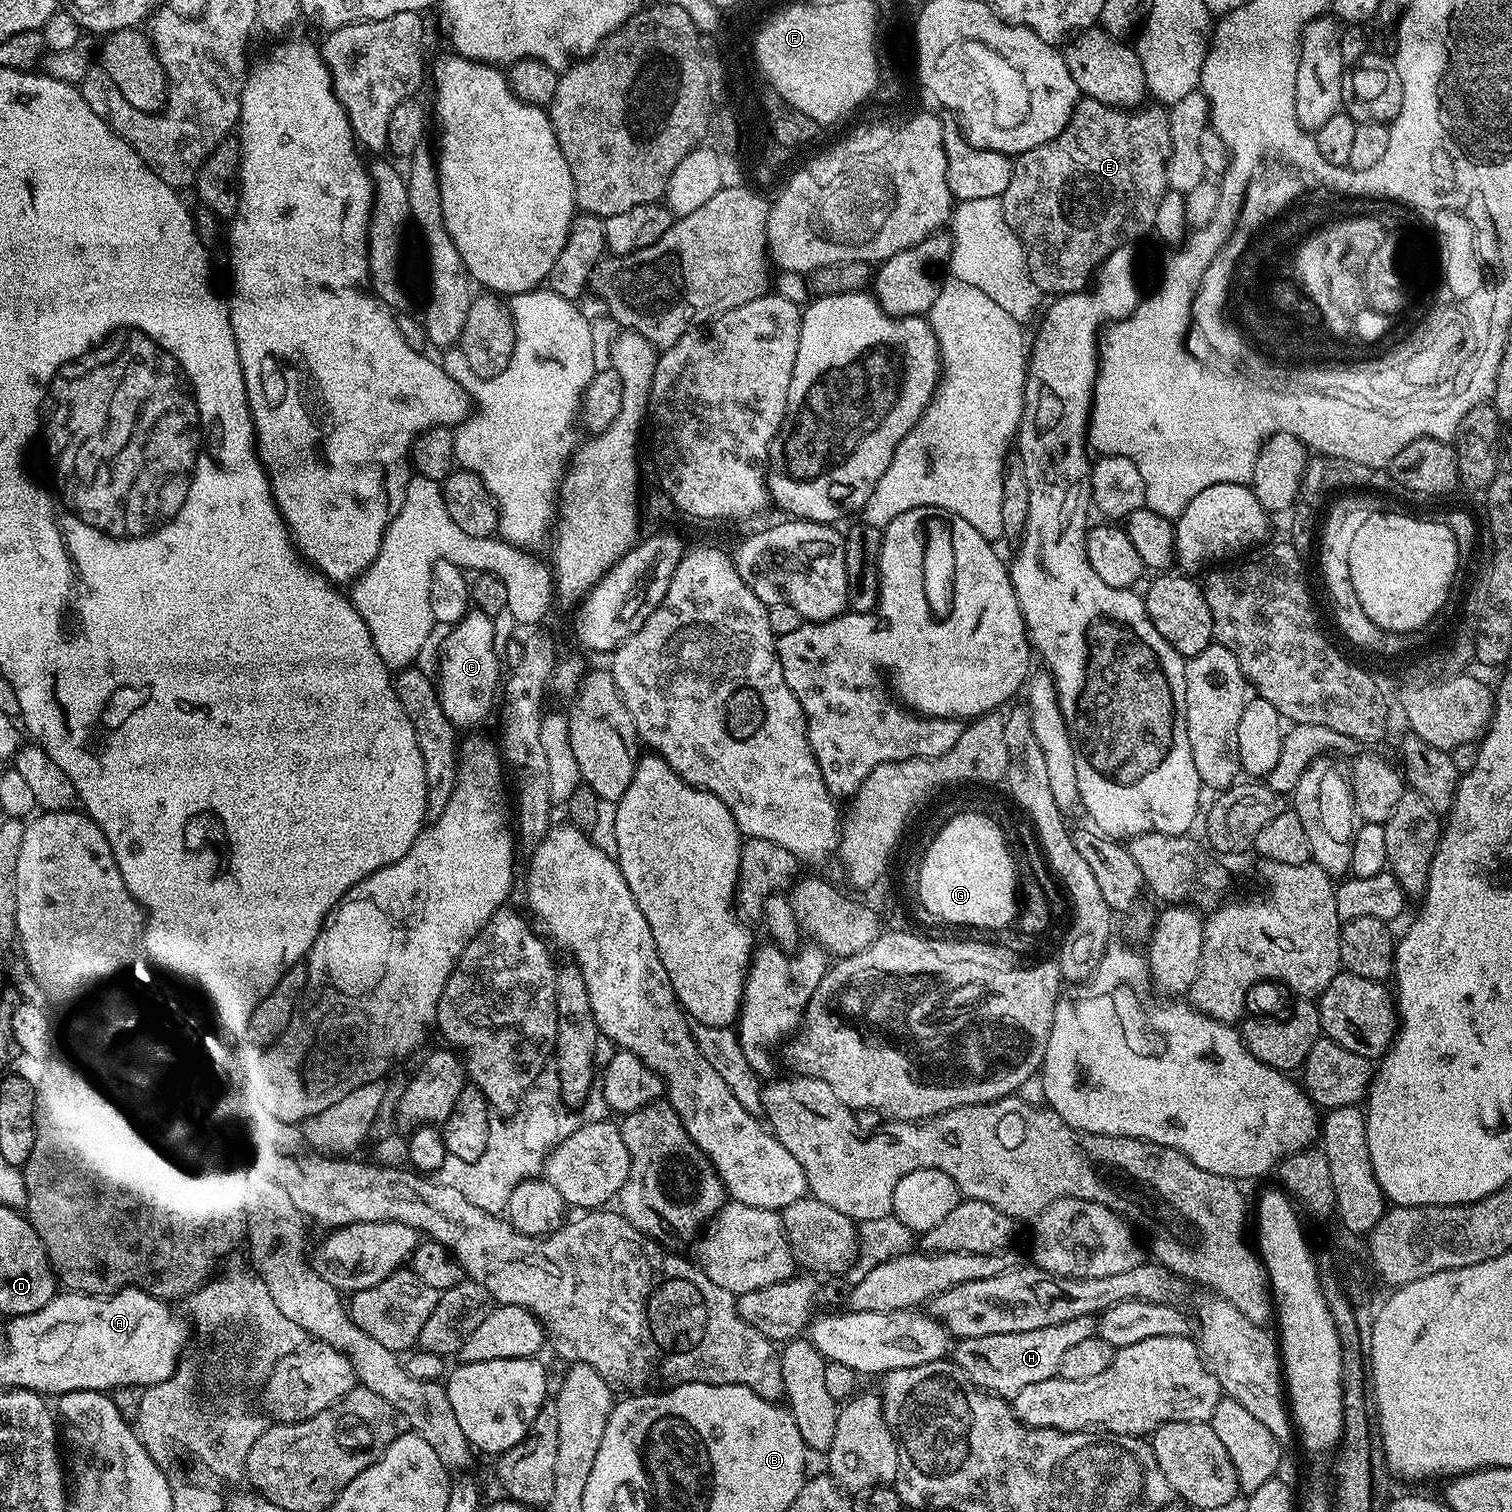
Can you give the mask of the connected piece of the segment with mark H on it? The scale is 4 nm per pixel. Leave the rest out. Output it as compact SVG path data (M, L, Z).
M1093 1317L1070 1318L1070 1322L1062 1322L1058 1326L1042 1326L1042 1330L990 1334L973 1340L960 1340L954 1348L954 1359L978 1388L994 1396L1011 1398L1018 1394L1018 1390L1034 1382L1046 1382L1046 1378L1057 1375L1062 1354L1066 1354L1066 1350L1072 1349L1077 1342L1097 1335L1097 1332L1098 1324Z

